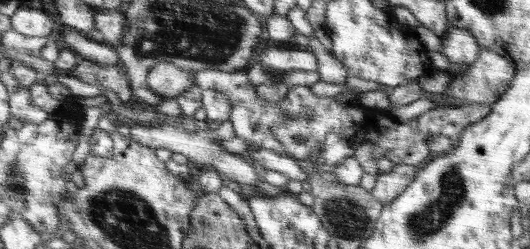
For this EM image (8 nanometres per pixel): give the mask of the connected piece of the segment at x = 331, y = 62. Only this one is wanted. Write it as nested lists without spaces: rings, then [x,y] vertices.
[[[316,34],[309,39],[308,48],[314,52],[318,60],[317,72],[320,74],[320,81],[331,84],[344,85],[349,76],[349,68],[336,59],[331,51],[327,51],[318,40]]]

